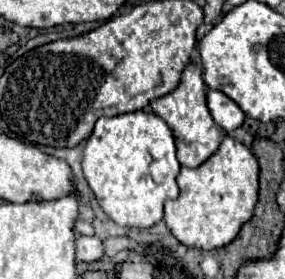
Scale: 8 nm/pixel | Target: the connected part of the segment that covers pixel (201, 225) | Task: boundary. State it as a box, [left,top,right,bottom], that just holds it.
[164,136,258,250]

